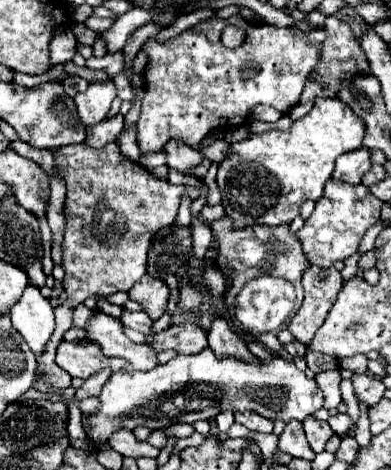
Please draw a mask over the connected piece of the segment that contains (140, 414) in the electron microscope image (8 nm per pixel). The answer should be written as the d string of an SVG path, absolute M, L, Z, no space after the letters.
M207 347L197 355L179 355L165 365L157 365L151 371L137 373L111 373L111 379L105 383L101 395L101 405L95 415L91 415L91 423L87 435L95 443L105 443L109 435L117 429L135 429L137 425L145 425L149 429L165 429L175 423L195 423L199 419L213 419L221 411L253 411L271 421L289 423L291 419L303 421L311 413L323 407L323 391L313 379L307 379L303 371L295 367L293 361L285 361L281 355L273 355L271 361L241 361L233 357L217 359L213 351Z

